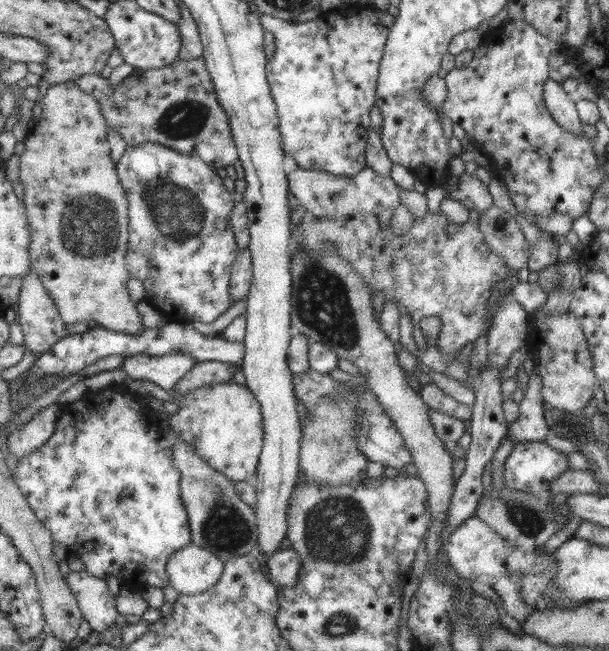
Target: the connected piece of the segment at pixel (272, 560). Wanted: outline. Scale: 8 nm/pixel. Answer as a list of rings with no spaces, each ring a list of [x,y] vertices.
[[[280,549],[273,555],[268,555],[264,564],[268,568],[269,580],[276,585],[291,587],[297,583],[301,562],[294,549]]]

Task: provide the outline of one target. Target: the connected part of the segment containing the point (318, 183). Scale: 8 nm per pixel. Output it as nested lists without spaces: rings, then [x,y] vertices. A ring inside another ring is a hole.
[[[296,168],[288,172],[289,192],[312,217],[353,217],[355,214],[378,215],[383,210],[394,210],[401,204],[399,188],[390,176],[382,176],[371,168],[363,168],[353,177],[334,175],[324,171]]]

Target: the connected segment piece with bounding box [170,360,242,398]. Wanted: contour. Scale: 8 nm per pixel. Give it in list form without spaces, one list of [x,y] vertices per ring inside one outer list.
[[[198,361],[198,364],[180,378],[170,393],[178,393],[178,398],[193,389],[218,383],[231,383],[236,371],[242,371],[240,365],[210,361]]]

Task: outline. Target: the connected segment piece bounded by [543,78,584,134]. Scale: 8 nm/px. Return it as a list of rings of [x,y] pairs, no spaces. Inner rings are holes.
[[[548,79],[543,88],[544,102],[552,118],[570,134],[583,134],[583,122],[575,105],[575,97],[566,93],[562,84]]]

